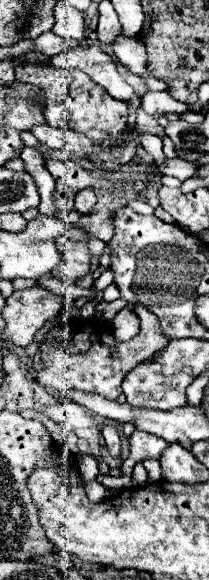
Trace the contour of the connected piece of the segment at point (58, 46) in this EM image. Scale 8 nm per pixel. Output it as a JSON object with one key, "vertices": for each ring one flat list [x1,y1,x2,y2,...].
{"vertices":[[47,32,47,34,41,34,37,40,35,40,35,50,37,52,43,52,47,56,57,56,65,50,71,50,79,46,77,40,71,40,71,38,63,38,63,36,57,36,55,32]]}

